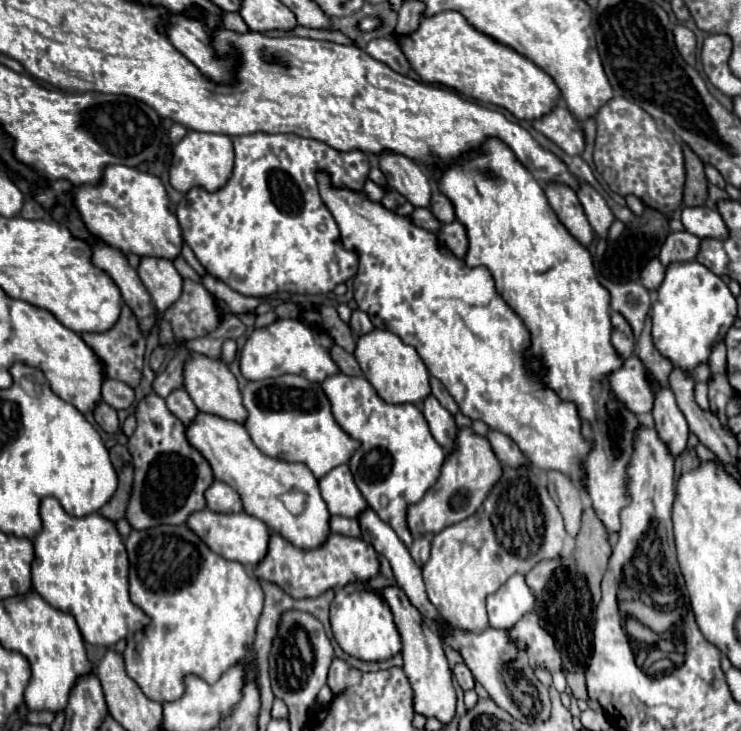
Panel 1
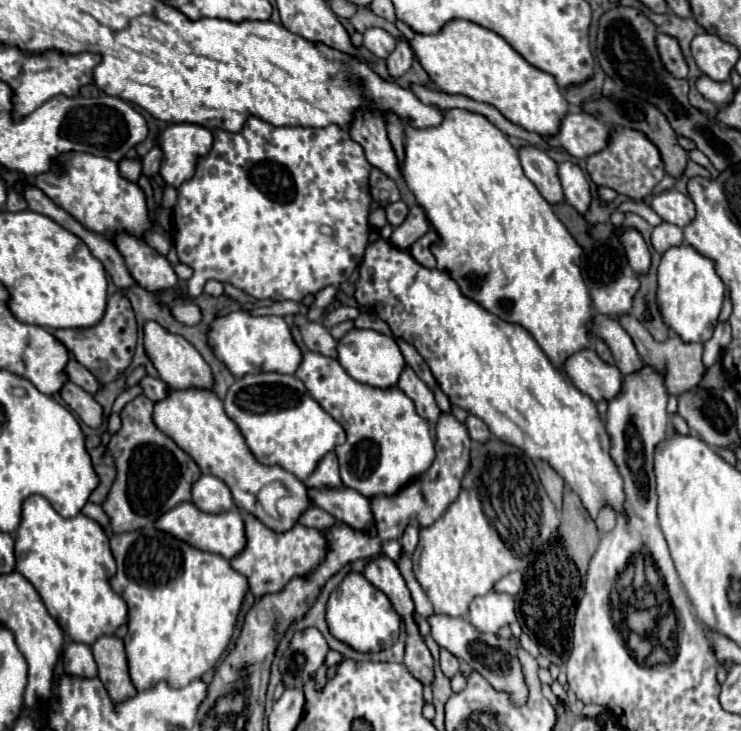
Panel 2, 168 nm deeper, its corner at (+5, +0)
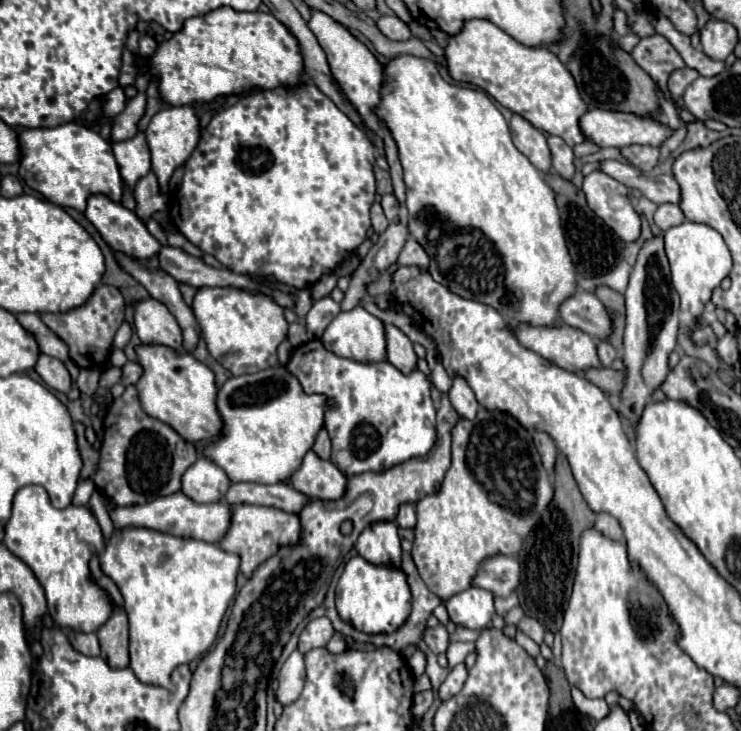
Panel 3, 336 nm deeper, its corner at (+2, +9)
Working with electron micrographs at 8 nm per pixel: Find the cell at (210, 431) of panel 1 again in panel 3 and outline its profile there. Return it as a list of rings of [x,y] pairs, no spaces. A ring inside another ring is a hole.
[[[138,344],[136,348],[142,376],[136,384],[142,410],[172,426],[184,440],[198,446],[198,450],[216,440],[220,432],[220,414],[216,414],[216,382],[208,366],[198,362],[192,354],[178,354],[162,344]]]

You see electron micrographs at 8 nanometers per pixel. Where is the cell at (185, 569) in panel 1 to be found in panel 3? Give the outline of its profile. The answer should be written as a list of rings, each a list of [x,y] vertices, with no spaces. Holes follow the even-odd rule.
[[[148,528],[114,530],[106,550],[100,554],[100,570],[112,578],[122,592],[124,610],[130,622],[130,668],[140,682],[170,688],[172,670],[200,658],[214,644],[226,608],[236,594],[238,566],[238,554],[220,550],[218,544],[194,538],[176,538]]]

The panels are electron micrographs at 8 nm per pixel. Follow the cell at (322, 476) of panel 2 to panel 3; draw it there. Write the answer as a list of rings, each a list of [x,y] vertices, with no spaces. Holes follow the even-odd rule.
[[[322,428],[322,430],[316,434],[316,440],[314,440],[314,444],[312,444],[312,450],[314,450],[316,454],[320,454],[320,458],[324,458],[324,460],[330,458],[332,446],[330,446],[330,438],[328,438],[326,428]]]

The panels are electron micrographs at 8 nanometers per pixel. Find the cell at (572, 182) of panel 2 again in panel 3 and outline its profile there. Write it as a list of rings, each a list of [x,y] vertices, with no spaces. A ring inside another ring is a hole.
[[[548,136],[548,148],[550,148],[550,156],[552,156],[552,168],[564,176],[564,178],[572,178],[574,174],[574,154],[572,148],[558,136]]]

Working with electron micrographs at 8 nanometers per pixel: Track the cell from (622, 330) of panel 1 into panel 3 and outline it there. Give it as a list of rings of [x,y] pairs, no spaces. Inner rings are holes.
[[[598,342],[598,358],[602,362],[602,366],[610,366],[616,360],[616,350],[612,346],[608,346],[608,342]]]

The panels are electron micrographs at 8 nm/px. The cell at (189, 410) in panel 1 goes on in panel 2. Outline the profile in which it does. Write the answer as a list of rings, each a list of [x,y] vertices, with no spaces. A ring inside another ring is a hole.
[[[145,375],[145,379],[141,379],[139,385],[143,387],[143,393],[145,393],[151,401],[161,401],[161,399],[165,399],[165,397],[169,395],[169,387],[167,387],[167,383],[161,381],[161,379],[153,379],[153,377]]]

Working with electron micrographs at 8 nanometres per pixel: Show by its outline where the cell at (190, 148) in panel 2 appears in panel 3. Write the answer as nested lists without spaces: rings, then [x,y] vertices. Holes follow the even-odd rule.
[[[170,106],[152,116],[152,120],[148,124],[148,140],[146,142],[148,142],[150,154],[152,154],[152,172],[158,176],[162,194],[168,192],[168,180],[170,180],[172,172],[178,166],[182,166],[194,152],[194,148],[198,144],[198,136],[200,136],[198,116],[194,114],[194,110],[190,106]]]

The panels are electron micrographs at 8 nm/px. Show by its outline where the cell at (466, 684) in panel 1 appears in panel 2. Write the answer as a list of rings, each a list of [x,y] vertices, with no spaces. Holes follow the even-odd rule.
[[[441,649],[441,671],[447,675],[447,677],[453,677],[459,673],[459,659],[453,657],[449,651]]]

